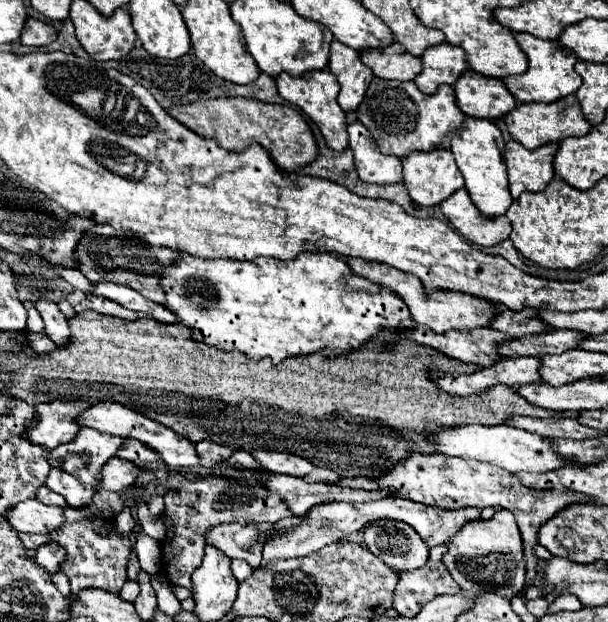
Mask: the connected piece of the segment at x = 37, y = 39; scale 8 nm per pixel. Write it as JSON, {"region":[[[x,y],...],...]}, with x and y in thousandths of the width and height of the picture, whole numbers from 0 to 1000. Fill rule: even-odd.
{"region":[[[44,31],[31,59],[38,72],[58,72],[58,76],[81,72],[90,63],[94,63],[94,50],[64,31]]]}

